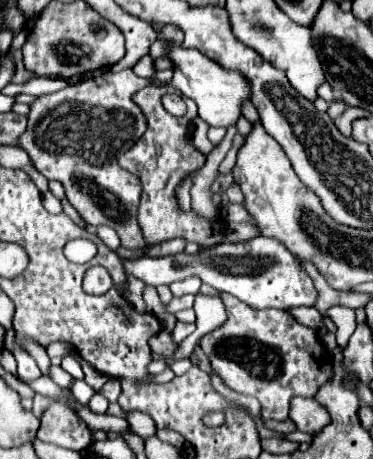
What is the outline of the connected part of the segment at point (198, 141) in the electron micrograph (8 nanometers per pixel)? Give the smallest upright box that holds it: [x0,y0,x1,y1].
[190,116,212,154]

